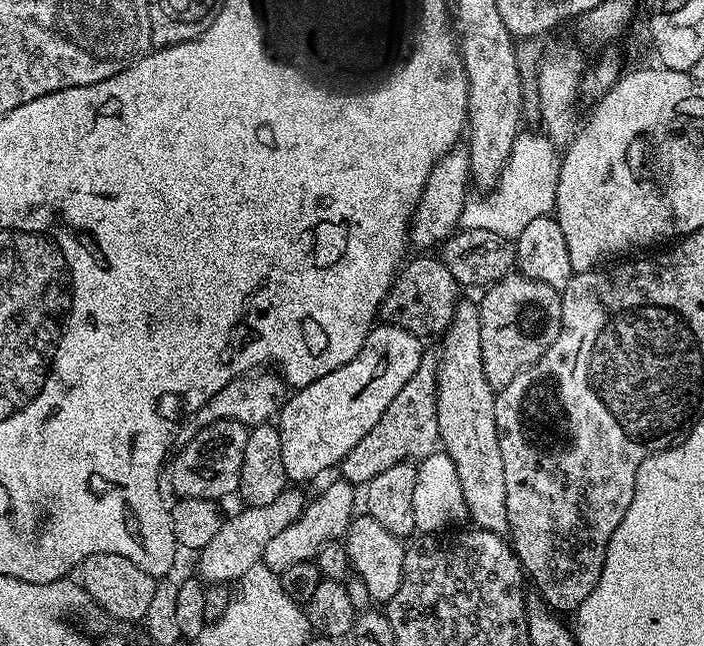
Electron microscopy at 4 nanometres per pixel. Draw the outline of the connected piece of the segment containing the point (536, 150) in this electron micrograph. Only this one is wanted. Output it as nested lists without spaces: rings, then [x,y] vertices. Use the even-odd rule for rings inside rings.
[[[521,131],[517,135],[496,187],[484,194],[488,196],[473,195],[464,204],[459,222],[461,229],[490,230],[515,241],[522,230],[526,230],[526,225],[534,222],[534,218],[547,216],[555,209],[562,156],[547,136],[536,132]]]

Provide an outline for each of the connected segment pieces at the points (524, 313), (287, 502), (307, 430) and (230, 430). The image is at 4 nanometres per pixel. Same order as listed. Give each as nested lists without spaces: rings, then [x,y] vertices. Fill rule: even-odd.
[[[509,274],[494,284],[483,289],[484,297],[479,297],[480,321],[482,322],[482,370],[486,370],[486,382],[490,382],[493,392],[499,394],[522,370],[526,370],[558,338],[562,326],[562,292],[554,286],[546,286],[546,282],[538,282],[534,278],[526,278],[519,274]]]
[[[286,490],[278,494],[278,498],[274,498],[274,502],[269,502],[267,506],[241,507],[241,512],[234,513],[232,517],[229,515],[225,519],[218,534],[214,534],[214,539],[206,542],[206,546],[198,552],[201,576],[199,579],[205,585],[231,585],[240,580],[242,574],[250,570],[250,566],[261,563],[266,542],[270,542],[270,538],[275,538],[281,530],[286,530],[286,526],[290,526],[295,520],[301,519],[300,507],[304,504],[304,496],[300,492],[292,491]]]
[[[377,323],[371,334],[362,342],[362,350],[346,362],[346,366],[338,366],[338,370],[330,370],[330,374],[317,380],[309,379],[305,388],[300,388],[296,393],[289,395],[284,401],[284,407],[278,413],[278,427],[282,438],[282,466],[286,470],[289,481],[312,480],[315,476],[323,474],[327,468],[335,469],[378,426],[378,418],[386,414],[386,406],[394,402],[394,397],[410,378],[414,378],[414,370],[426,355],[421,337],[410,334],[393,324]]]
[[[218,420],[213,424],[206,426],[202,430],[198,430],[198,434],[194,434],[194,438],[190,438],[190,442],[179,449],[180,453],[178,453],[177,456],[175,453],[175,455],[171,457],[170,468],[172,464],[172,488],[177,492],[175,495],[180,498],[206,498],[207,500],[215,500],[217,502],[223,501],[223,496],[228,496],[231,492],[233,495],[240,486],[240,475],[242,474],[242,454],[246,451],[247,437],[248,428],[243,424],[234,422],[233,420]]]

